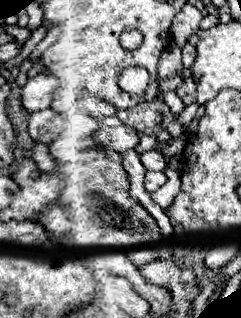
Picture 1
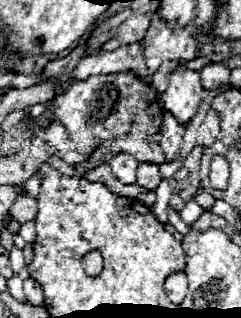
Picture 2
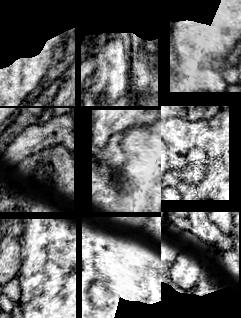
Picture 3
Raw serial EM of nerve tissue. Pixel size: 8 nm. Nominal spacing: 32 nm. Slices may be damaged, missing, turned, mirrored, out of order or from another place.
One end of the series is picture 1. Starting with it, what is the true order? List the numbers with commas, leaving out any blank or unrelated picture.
1, 2, 3

